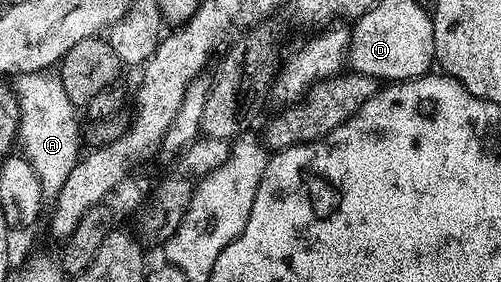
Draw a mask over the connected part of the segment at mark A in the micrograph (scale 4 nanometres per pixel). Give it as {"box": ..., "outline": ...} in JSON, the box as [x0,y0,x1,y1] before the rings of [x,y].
{"box":[17,73,81,197],"outline":[[[23,73],[18,76],[17,139],[23,148],[22,154],[33,165],[39,175],[44,196],[55,197],[65,185],[65,179],[81,158],[79,151],[79,123],[75,120],[76,104],[67,95],[63,81],[58,74]]]}

